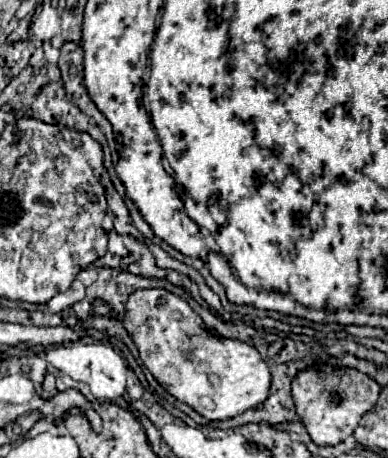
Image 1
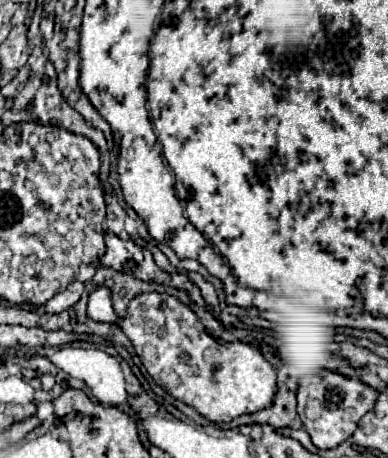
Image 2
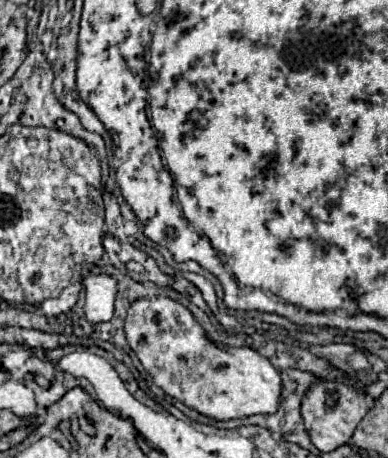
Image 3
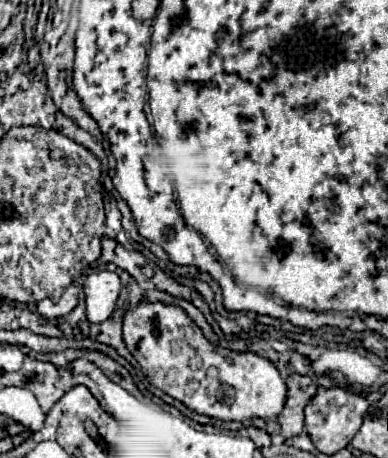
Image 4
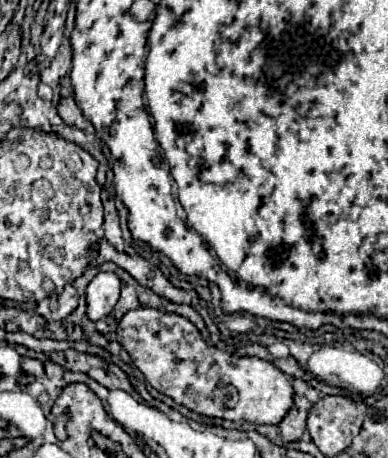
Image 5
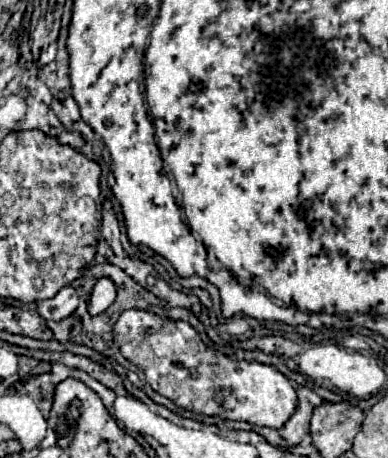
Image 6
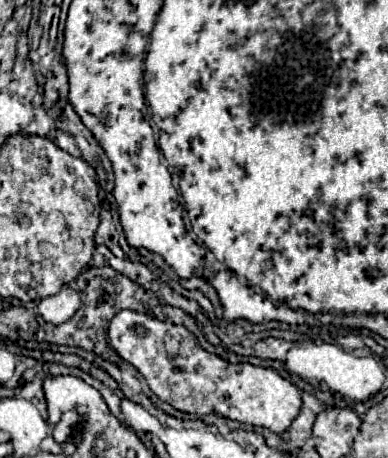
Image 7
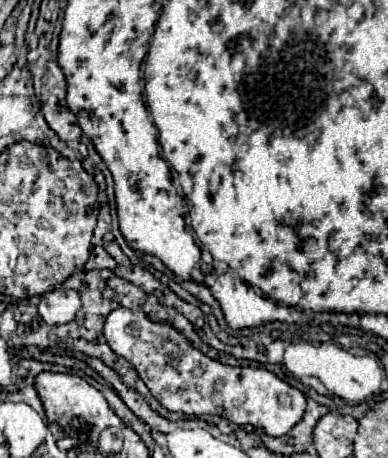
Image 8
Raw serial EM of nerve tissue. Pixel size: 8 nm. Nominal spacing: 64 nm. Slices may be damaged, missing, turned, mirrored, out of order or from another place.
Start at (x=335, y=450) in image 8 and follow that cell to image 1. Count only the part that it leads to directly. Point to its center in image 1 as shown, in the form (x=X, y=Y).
(x=331, y=401)

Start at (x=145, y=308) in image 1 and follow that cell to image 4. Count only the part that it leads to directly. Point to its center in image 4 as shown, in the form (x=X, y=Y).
(x=174, y=356)

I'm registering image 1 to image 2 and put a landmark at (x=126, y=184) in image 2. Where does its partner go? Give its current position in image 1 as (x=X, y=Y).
(x=126, y=184)

